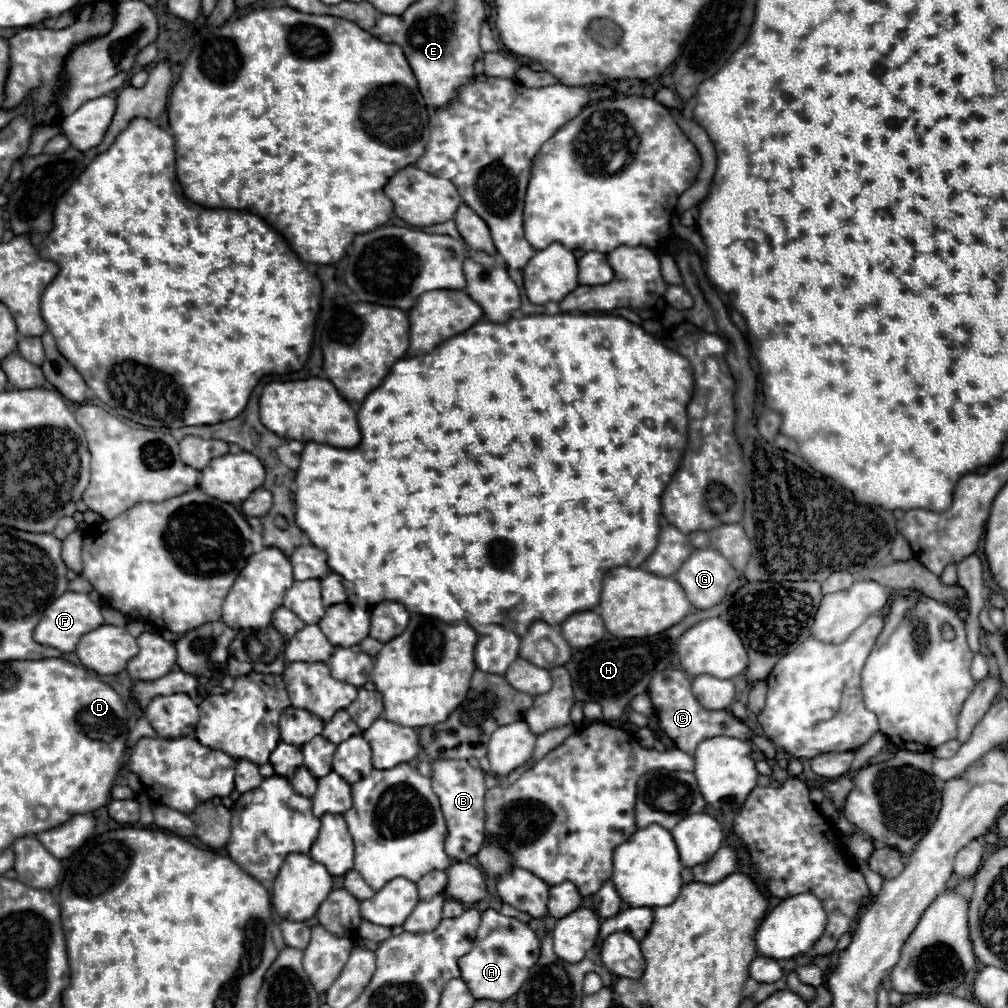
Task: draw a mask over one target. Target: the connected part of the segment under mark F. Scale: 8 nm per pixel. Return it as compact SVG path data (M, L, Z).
M64 592L60 598L56 598L42 614L36 630L34 630L34 640L38 644L44 644L44 646L52 646L64 654L68 652L74 652L76 650L76 644L80 640L82 634L98 628L104 624L104 618L102 618L102 612L100 612L100 606L96 602L92 602L88 598L88 594L78 594L78 592Z

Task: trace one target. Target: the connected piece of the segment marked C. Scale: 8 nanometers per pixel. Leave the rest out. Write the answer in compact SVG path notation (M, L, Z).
M682 670L656 672L656 676L652 676L652 684L648 686L648 694L652 698L652 704L654 704L656 716L660 720L660 726L676 742L676 746L680 750L694 756L696 746L706 738L714 738L714 736L732 736L732 738L740 738L740 740L750 738L752 732L748 730L748 726L742 720L734 718L726 710L706 710L706 708L702 708L698 704L698 700L694 698L690 688L692 688L692 682Z

